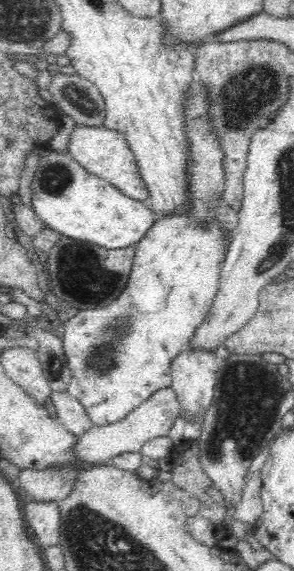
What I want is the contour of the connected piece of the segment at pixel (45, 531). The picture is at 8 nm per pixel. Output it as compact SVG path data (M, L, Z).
M26 501L23 502L23 517L31 532L32 539L42 551L59 543L60 510L59 501Z

